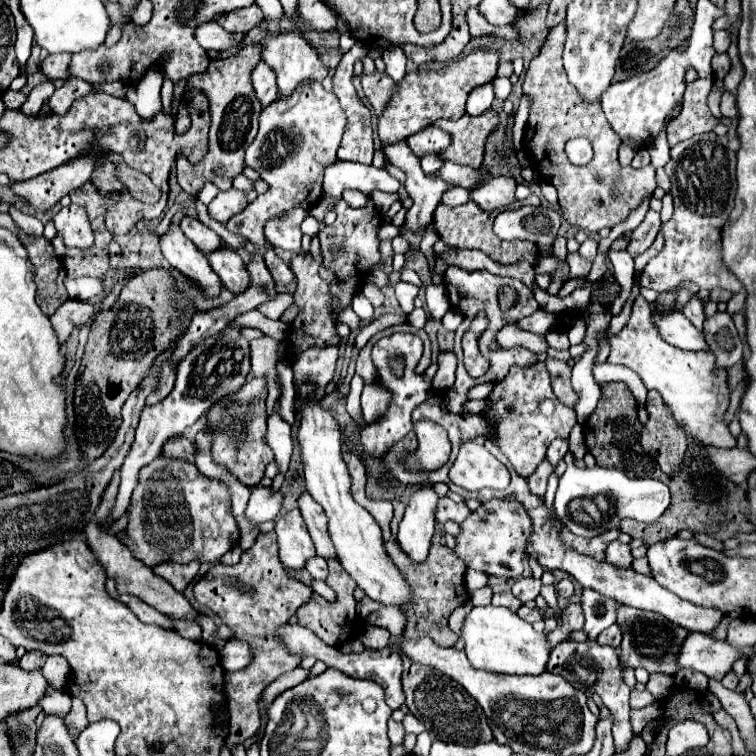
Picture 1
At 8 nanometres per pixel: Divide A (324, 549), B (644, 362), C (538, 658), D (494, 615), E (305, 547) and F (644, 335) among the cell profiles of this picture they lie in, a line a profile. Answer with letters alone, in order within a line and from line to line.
A
B F
C D
E

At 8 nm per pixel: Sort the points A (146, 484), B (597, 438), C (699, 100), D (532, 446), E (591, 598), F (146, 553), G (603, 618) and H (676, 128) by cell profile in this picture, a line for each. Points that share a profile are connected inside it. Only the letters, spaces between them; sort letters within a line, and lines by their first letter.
A F
B
C H
D
E G

